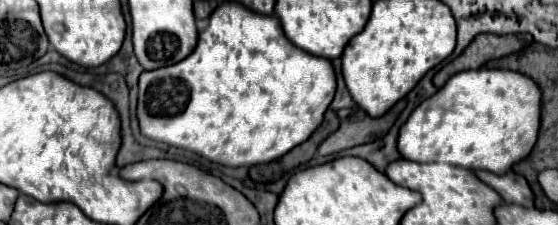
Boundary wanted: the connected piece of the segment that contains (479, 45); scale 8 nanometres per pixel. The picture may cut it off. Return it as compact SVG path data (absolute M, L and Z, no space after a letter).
M478 35L460 57L444 65L434 75L434 85L442 87L452 75L466 71L466 69L480 69L486 61L498 59L510 53L524 49L524 41L520 35Z

